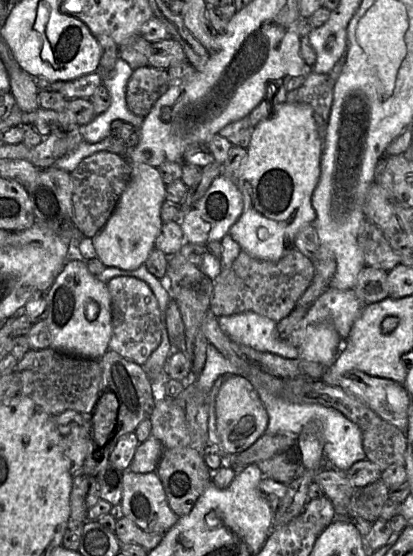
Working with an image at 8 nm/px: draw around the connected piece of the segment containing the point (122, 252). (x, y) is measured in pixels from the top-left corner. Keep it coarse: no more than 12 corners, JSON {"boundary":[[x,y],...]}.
{"boundary":[[133,165],[113,213],[91,238],[106,267],[143,265],[161,230],[165,184]]}

